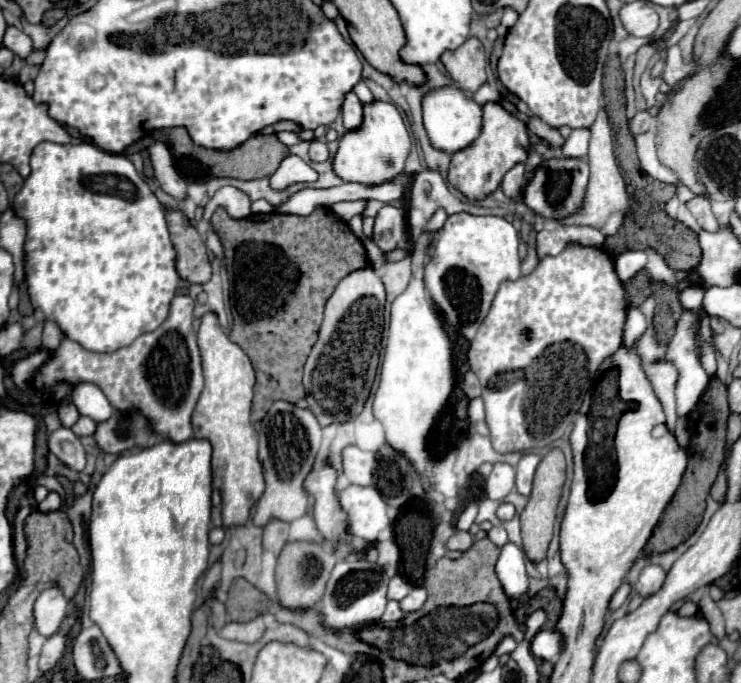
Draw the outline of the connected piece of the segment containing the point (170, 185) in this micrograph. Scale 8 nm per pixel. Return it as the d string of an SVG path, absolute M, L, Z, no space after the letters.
M154 142L148 148L150 162L154 168L154 176L164 192L168 192L174 198L184 198L186 196L186 182L178 176L178 172L172 166L172 154L164 142Z

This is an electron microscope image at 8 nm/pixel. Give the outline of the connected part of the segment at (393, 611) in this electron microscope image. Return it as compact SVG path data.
M390 600L390 602L388 602L388 608L386 608L384 616L382 616L382 622L394 622L394 620L400 620L402 616L404 616L404 614L402 614L400 604L398 604L396 600Z

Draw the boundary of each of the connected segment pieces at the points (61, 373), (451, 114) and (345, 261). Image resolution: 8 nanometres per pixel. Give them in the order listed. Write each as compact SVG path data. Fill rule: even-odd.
M176 294L170 304L170 314L160 328L138 336L128 348L120 348L112 354L90 352L74 340L64 338L54 356L40 366L40 372L36 372L34 388L42 390L44 398L50 400L54 396L54 386L58 384L76 386L80 382L92 382L106 394L114 410L122 412L134 408L142 412L154 432L174 444L190 440L192 410L204 386L202 356L196 336L192 334L192 312L194 300L190 296Z
M446 86L426 94L422 100L422 110L424 110L424 128L430 136L432 146L438 150L446 150L450 154L472 144L482 126L482 108L476 102L468 100L456 86Z
M218 208L212 216L212 228L224 246L232 302L238 316L274 318L282 308L284 294L292 288L304 288L304 292L320 296L320 300L312 300L312 304L316 304L316 308L324 308L336 284L352 270L368 264L362 242L350 232L346 222L332 214L330 208L318 208L310 216L272 212L242 220L234 220L222 208ZM292 266L296 266L294 272Z

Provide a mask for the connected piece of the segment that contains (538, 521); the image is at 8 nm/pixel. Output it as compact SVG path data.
M552 448L546 456L542 456L542 460L536 468L530 500L524 508L524 512L520 514L524 552L532 562L540 562L540 560L546 558L546 550L548 550L548 544L552 540L552 526L554 526L554 520L556 520L556 508L558 508L558 500L560 500L560 494L562 494L564 480L566 480L564 454L562 454L560 448Z

